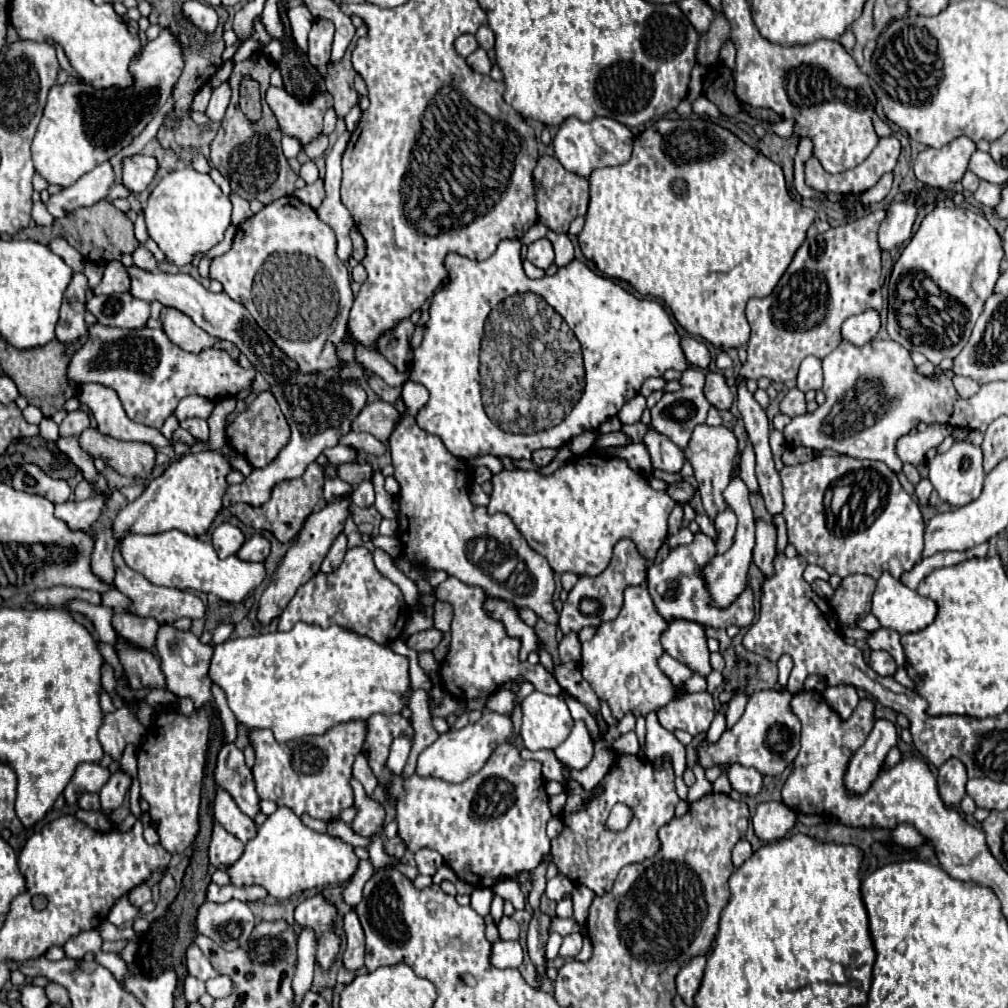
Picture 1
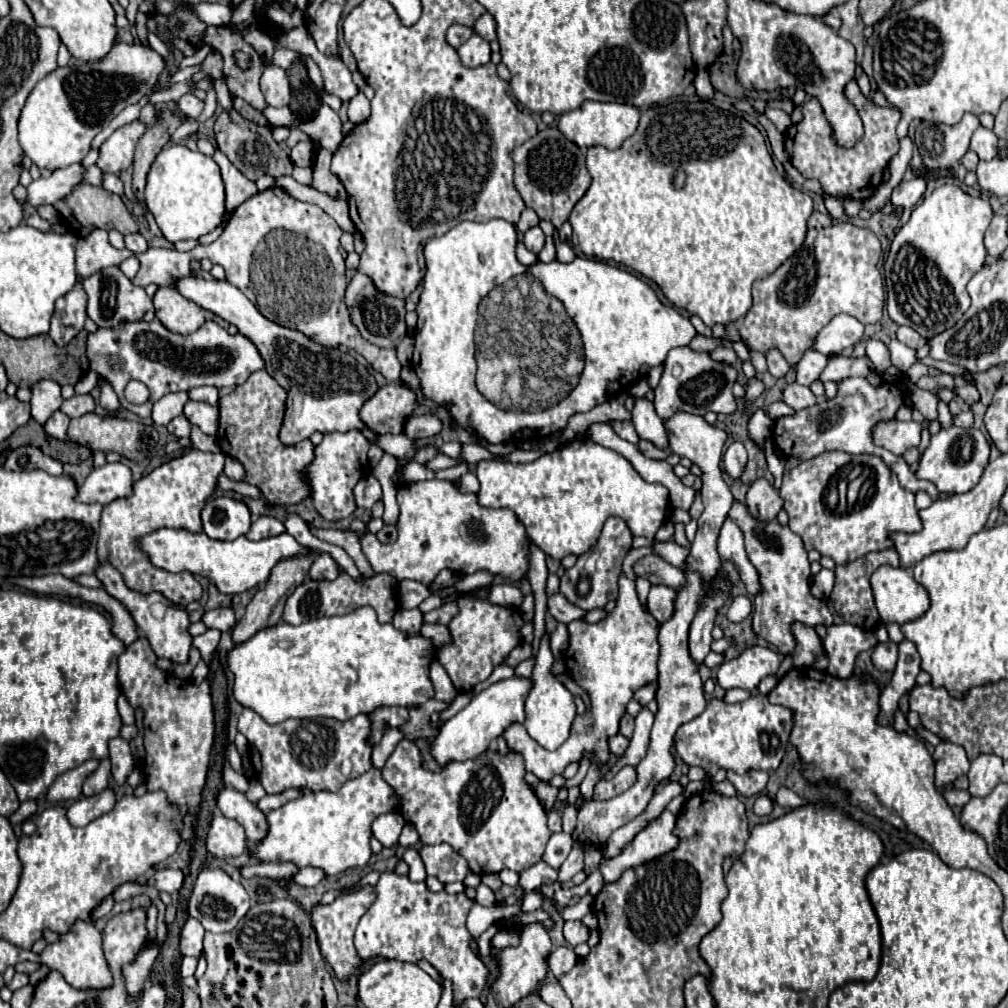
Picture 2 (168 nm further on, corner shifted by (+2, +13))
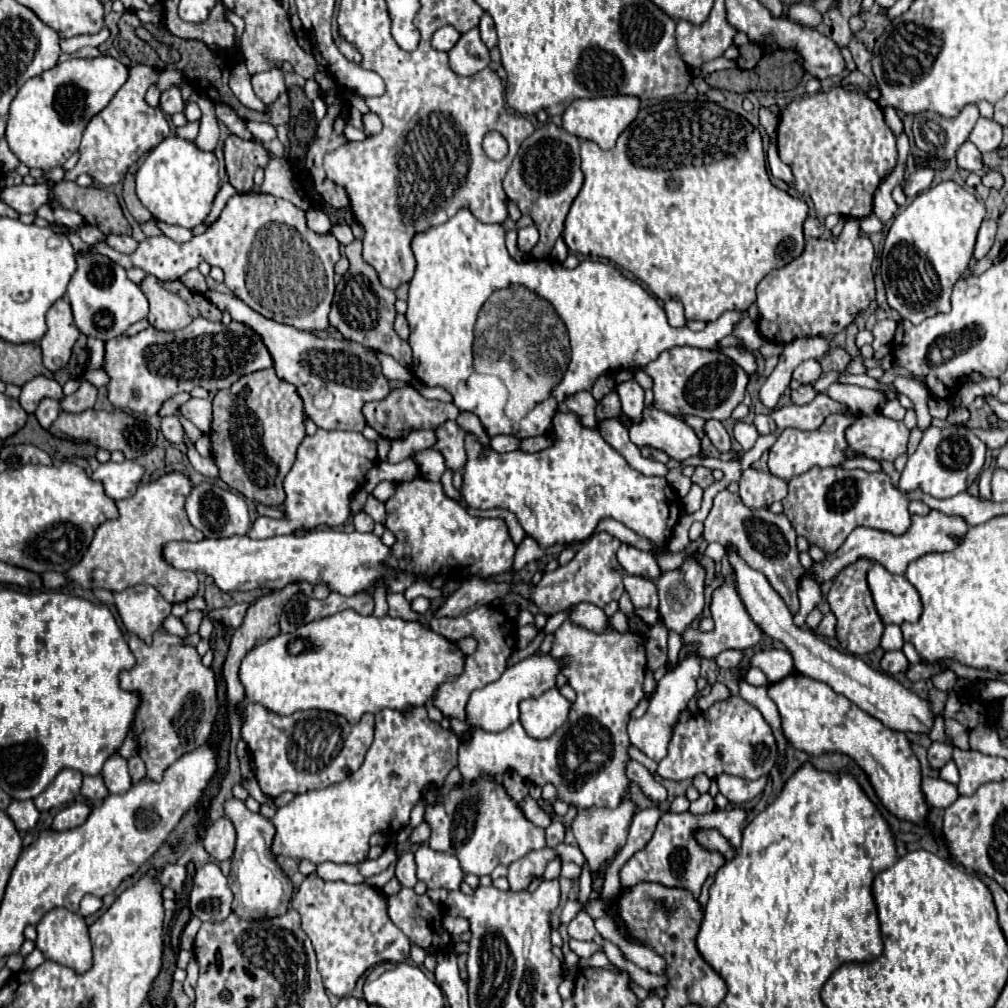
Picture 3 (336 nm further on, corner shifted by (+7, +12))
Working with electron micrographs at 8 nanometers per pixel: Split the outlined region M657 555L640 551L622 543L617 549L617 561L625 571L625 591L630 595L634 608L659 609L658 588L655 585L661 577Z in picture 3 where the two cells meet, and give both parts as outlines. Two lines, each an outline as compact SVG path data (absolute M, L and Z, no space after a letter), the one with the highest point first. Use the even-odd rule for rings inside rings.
M624 543L617 549L617 561L620 562L625 574L644 577L652 582L657 582L663 572L660 571L656 558L657 555L651 555Z
M628 574L623 577L623 582L634 608L659 609L658 588L655 582Z

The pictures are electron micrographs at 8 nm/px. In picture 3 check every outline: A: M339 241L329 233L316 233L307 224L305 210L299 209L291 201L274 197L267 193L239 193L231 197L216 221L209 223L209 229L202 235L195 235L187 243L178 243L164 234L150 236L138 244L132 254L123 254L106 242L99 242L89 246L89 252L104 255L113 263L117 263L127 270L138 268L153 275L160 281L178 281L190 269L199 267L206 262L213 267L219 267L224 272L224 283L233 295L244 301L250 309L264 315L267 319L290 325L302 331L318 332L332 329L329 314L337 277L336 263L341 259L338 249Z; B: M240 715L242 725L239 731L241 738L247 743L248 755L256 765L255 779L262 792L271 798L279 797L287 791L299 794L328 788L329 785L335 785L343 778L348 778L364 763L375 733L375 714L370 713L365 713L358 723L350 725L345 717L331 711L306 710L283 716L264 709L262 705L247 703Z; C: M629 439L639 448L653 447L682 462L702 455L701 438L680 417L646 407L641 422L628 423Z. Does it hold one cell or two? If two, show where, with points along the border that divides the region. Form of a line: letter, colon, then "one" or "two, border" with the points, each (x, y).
A: one
B: one
C: one

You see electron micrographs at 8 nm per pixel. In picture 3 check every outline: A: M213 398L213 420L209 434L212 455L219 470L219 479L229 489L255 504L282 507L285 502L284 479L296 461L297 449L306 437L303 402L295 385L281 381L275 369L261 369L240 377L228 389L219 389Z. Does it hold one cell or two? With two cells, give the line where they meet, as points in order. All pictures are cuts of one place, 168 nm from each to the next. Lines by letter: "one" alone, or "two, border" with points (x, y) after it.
A: one

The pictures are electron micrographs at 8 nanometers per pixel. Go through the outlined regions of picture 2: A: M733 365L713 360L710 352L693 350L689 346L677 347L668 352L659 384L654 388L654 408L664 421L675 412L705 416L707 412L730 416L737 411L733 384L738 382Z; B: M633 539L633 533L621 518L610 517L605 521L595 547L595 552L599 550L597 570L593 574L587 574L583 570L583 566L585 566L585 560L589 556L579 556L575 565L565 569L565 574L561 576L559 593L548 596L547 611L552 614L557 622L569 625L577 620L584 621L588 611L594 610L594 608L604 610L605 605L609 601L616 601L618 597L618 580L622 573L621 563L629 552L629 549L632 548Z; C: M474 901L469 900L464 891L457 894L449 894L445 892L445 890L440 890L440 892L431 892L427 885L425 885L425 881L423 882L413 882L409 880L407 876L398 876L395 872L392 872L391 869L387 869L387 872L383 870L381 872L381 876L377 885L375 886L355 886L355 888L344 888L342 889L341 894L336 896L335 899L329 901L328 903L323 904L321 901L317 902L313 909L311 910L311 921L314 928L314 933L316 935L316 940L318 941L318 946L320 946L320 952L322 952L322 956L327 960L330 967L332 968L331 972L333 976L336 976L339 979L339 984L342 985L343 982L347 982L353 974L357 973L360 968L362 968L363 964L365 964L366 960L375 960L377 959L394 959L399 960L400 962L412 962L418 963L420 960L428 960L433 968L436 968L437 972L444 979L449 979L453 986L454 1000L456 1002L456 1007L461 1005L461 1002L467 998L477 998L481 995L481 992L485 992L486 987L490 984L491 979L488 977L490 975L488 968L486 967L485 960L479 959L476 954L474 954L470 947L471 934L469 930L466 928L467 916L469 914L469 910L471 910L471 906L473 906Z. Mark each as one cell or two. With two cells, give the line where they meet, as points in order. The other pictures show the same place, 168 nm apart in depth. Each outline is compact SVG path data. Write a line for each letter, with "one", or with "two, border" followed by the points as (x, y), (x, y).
A: one
B: two, border (559, 593), (573, 603), (587, 611)
C: two, border (374, 886), (375, 899), (358, 919), (353, 933), (354, 947), (365, 960)

